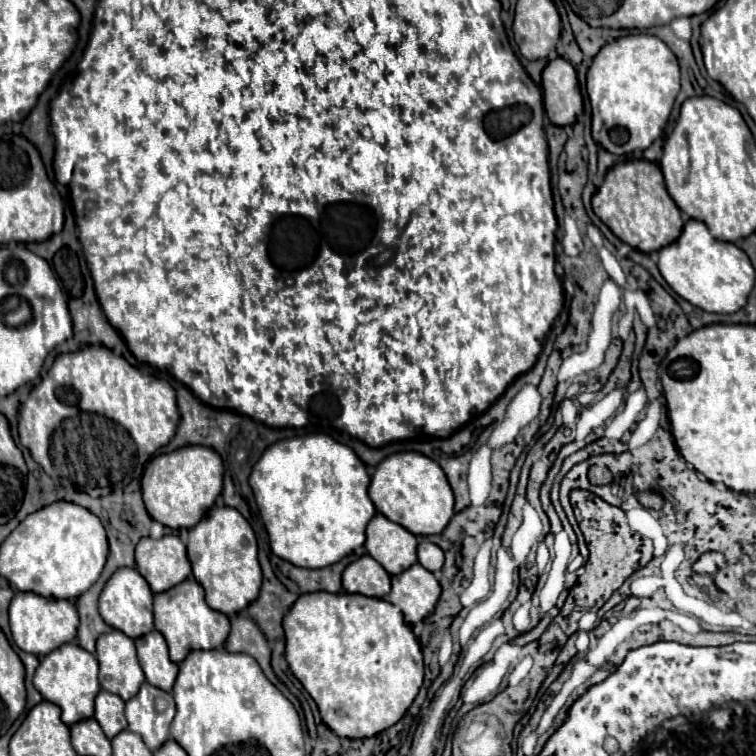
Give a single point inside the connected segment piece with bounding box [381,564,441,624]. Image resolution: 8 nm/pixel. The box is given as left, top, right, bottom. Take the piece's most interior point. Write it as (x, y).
(416, 591)

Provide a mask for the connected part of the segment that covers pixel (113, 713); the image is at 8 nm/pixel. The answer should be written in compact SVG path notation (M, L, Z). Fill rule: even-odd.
M101 690L95 698L95 720L101 724L107 738L113 738L127 728L125 702L107 690Z

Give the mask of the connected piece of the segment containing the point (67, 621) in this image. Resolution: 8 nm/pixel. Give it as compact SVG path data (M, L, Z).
M15 592L13 604L9 604L9 624L13 640L21 650L35 656L45 656L45 652L51 652L53 648L75 640L79 616L71 600L45 598L35 592Z

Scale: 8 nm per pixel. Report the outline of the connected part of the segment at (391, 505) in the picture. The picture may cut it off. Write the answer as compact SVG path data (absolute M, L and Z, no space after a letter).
M397 452L377 464L369 484L377 512L401 524L415 536L439 534L453 516L453 492L441 466L421 452Z

